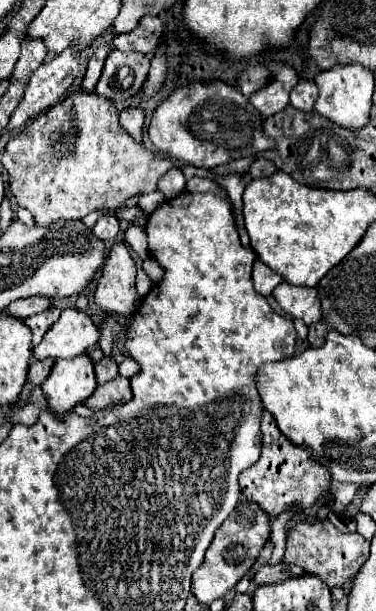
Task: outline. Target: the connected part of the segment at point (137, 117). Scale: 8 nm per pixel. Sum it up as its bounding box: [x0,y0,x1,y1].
[119,107,145,143]

